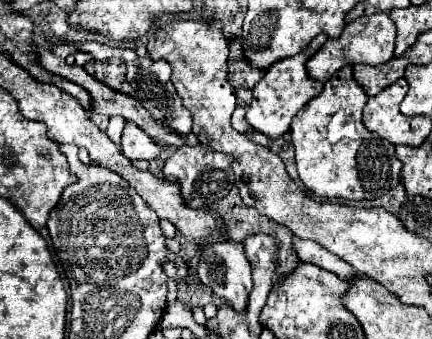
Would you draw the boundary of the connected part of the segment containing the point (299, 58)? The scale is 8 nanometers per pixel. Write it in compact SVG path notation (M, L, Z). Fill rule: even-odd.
M317 35L309 47L305 47L305 51L289 57L289 59L281 59L277 63L273 63L273 67L269 67L269 71L265 71L263 79L257 83L257 87L253 87L253 101L249 105L249 111L245 115L247 123L265 133L267 137L271 139L277 139L281 137L285 131L289 131L289 125L291 125L291 119L295 117L295 113L309 101L313 99L313 95L319 95L321 89L323 89L323 83L321 81L315 81L309 77L307 69L305 69L305 63L309 57L315 55L317 49L321 49L321 45L327 41L329 37L327 35Z

